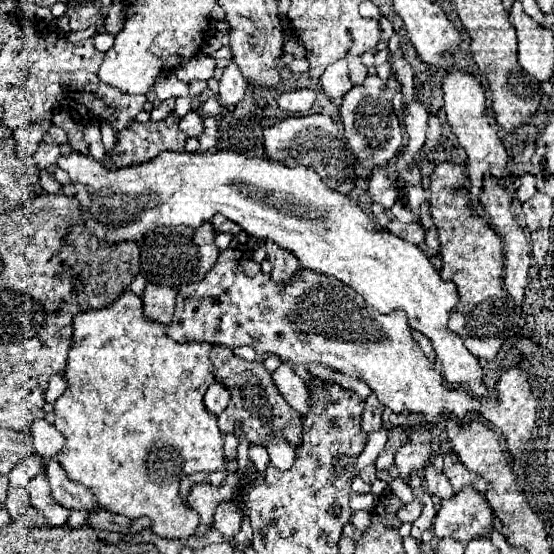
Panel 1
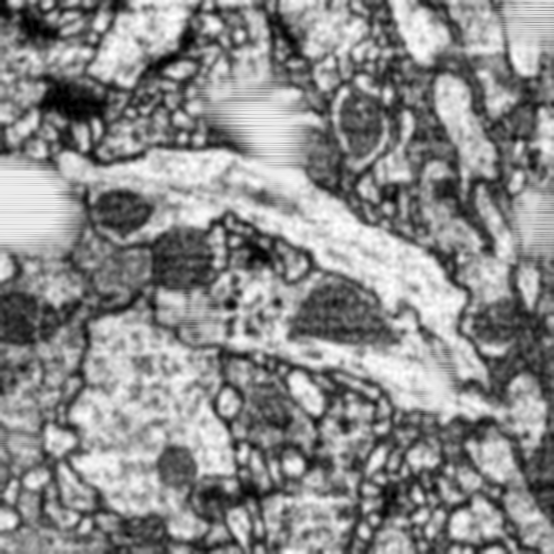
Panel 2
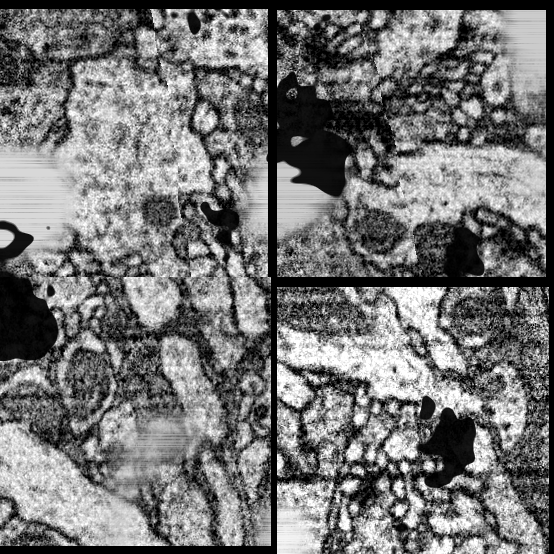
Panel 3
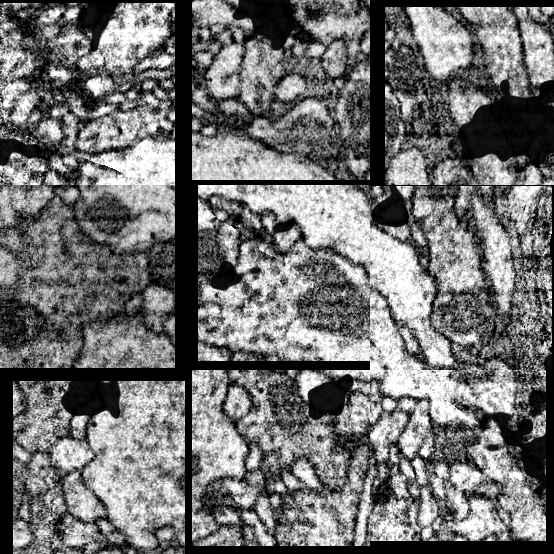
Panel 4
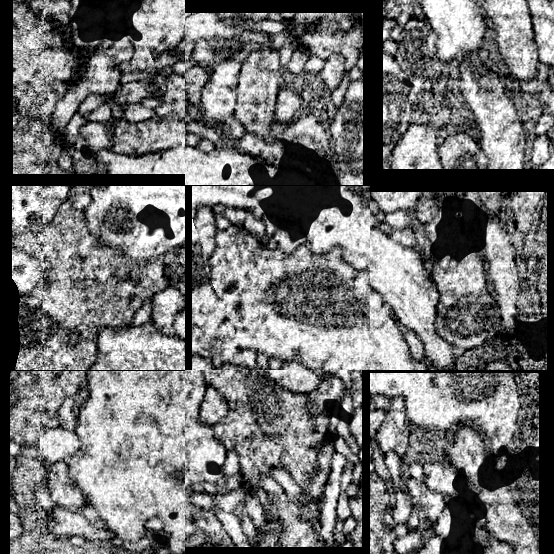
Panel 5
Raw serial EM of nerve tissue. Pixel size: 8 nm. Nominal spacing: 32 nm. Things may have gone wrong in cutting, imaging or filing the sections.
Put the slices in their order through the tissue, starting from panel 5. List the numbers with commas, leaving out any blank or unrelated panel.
5, 4, 3, 2, 1

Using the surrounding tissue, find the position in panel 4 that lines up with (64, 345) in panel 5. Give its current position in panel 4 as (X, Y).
(51, 341)

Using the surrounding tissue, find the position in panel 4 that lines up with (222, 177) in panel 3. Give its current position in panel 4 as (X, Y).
(255, 460)

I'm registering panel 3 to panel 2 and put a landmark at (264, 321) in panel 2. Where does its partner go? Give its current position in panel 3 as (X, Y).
(239, 35)

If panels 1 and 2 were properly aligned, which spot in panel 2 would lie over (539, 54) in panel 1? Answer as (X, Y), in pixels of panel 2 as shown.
(527, 51)

